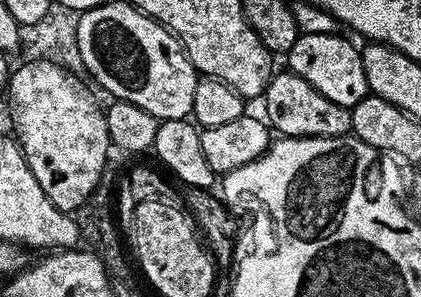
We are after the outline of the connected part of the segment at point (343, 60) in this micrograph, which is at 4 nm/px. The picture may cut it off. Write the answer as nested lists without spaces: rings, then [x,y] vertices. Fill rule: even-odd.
[[[336,32],[330,34],[301,34],[298,42],[286,53],[287,71],[306,78],[322,98],[330,98],[338,106],[351,110],[370,95],[366,82],[366,70],[362,68],[361,49],[355,48],[346,37]]]

